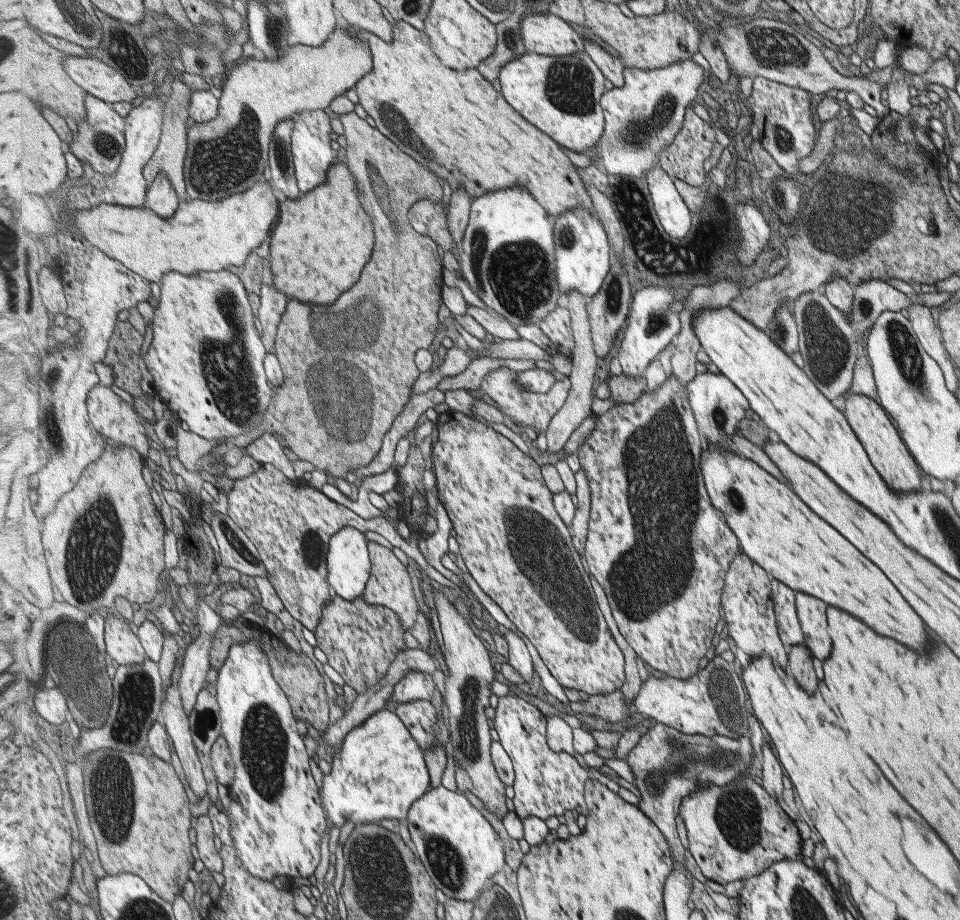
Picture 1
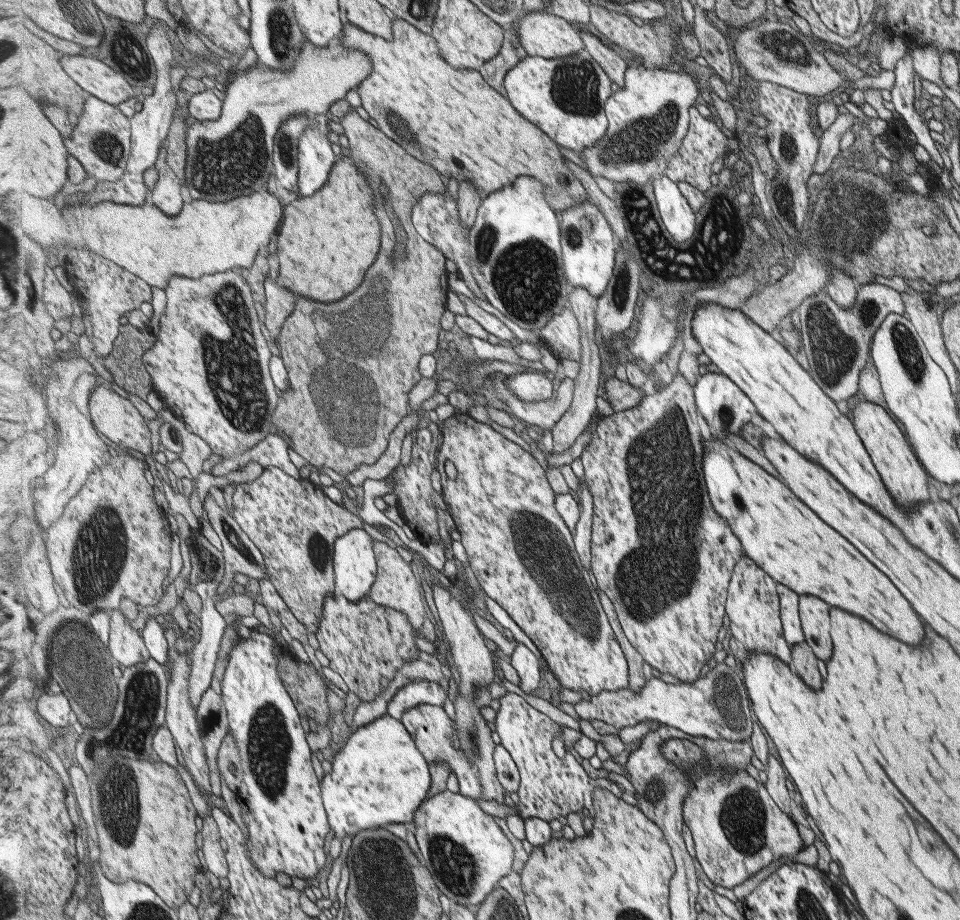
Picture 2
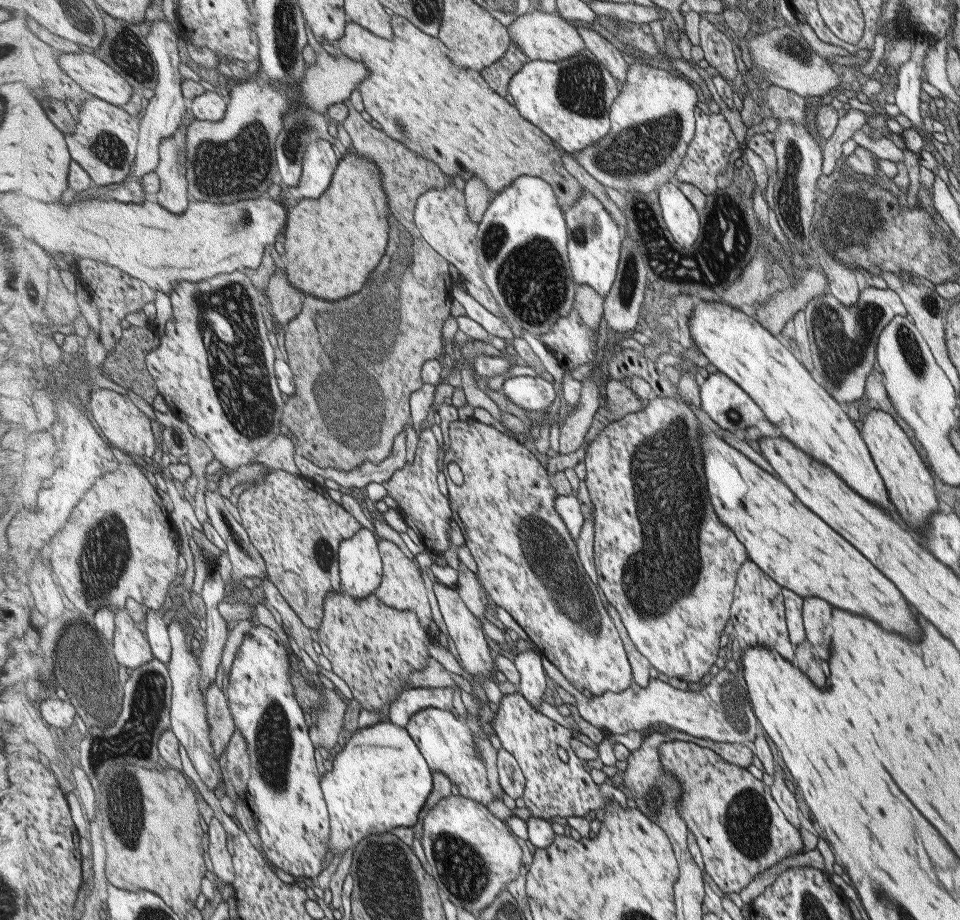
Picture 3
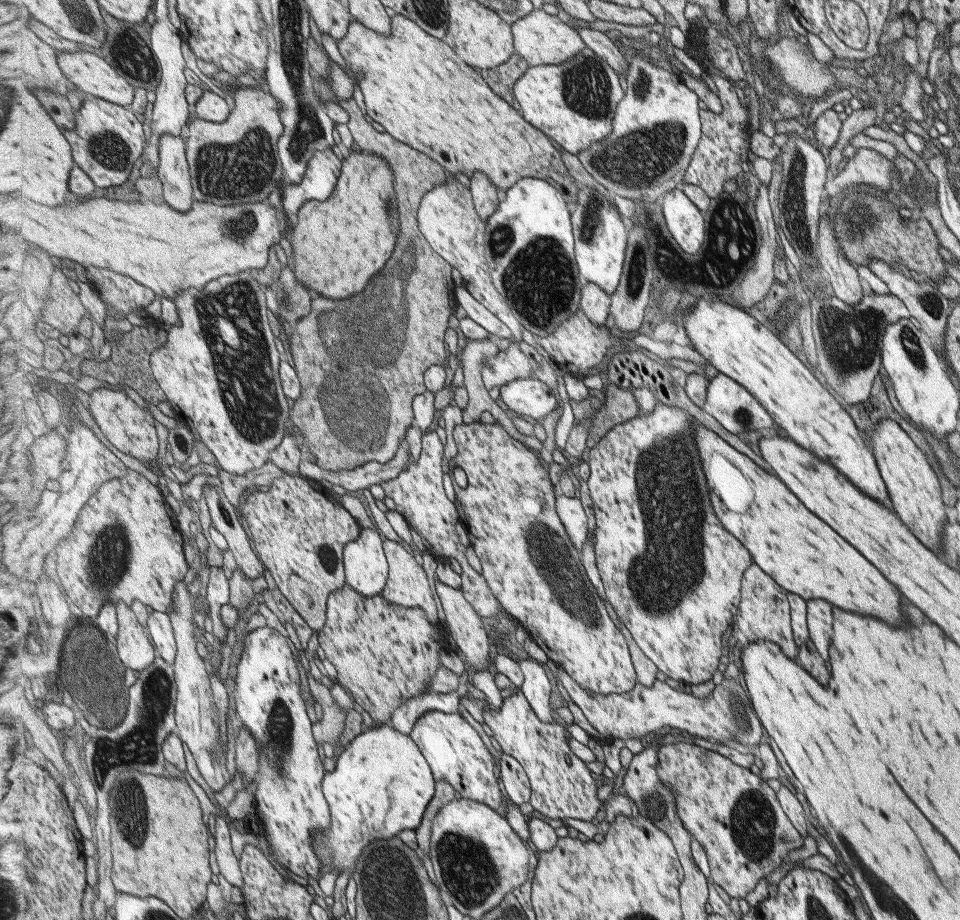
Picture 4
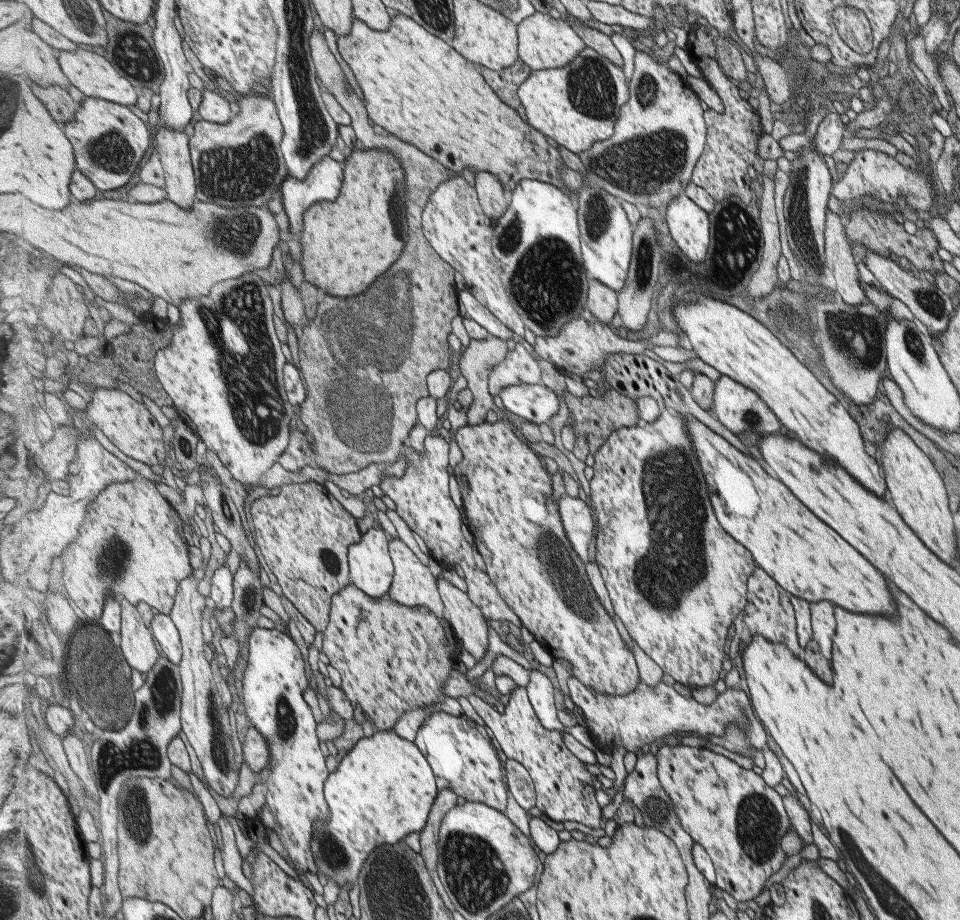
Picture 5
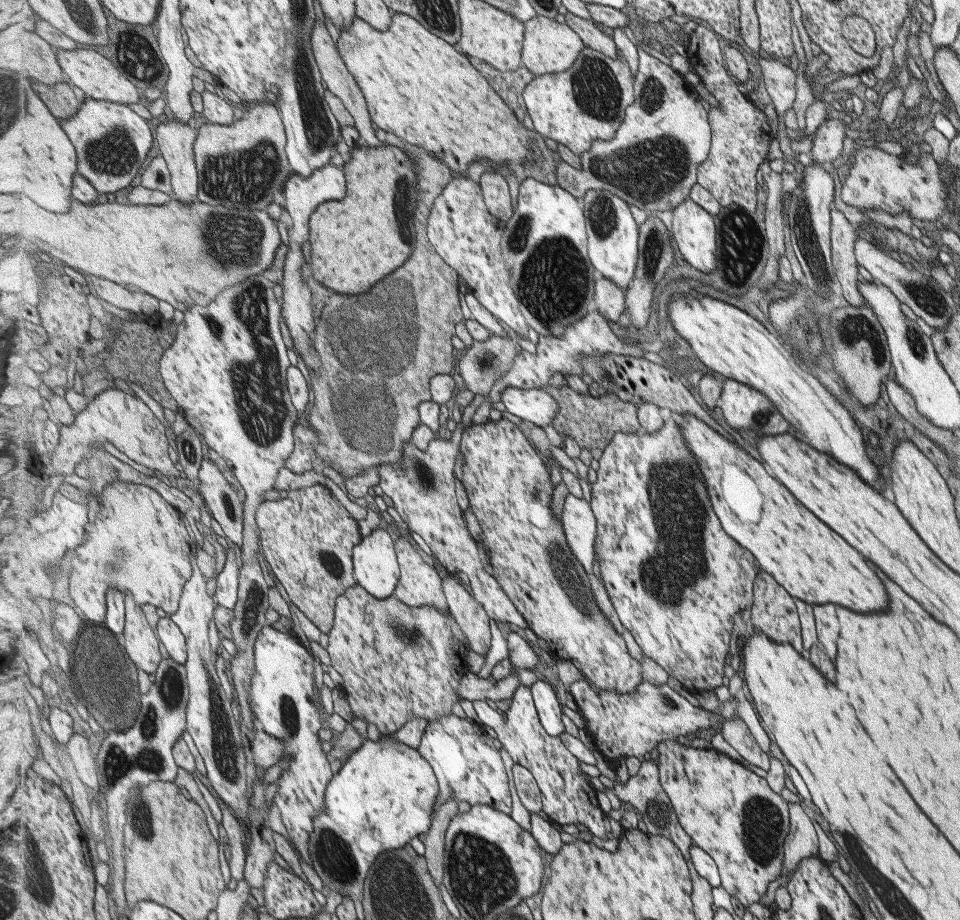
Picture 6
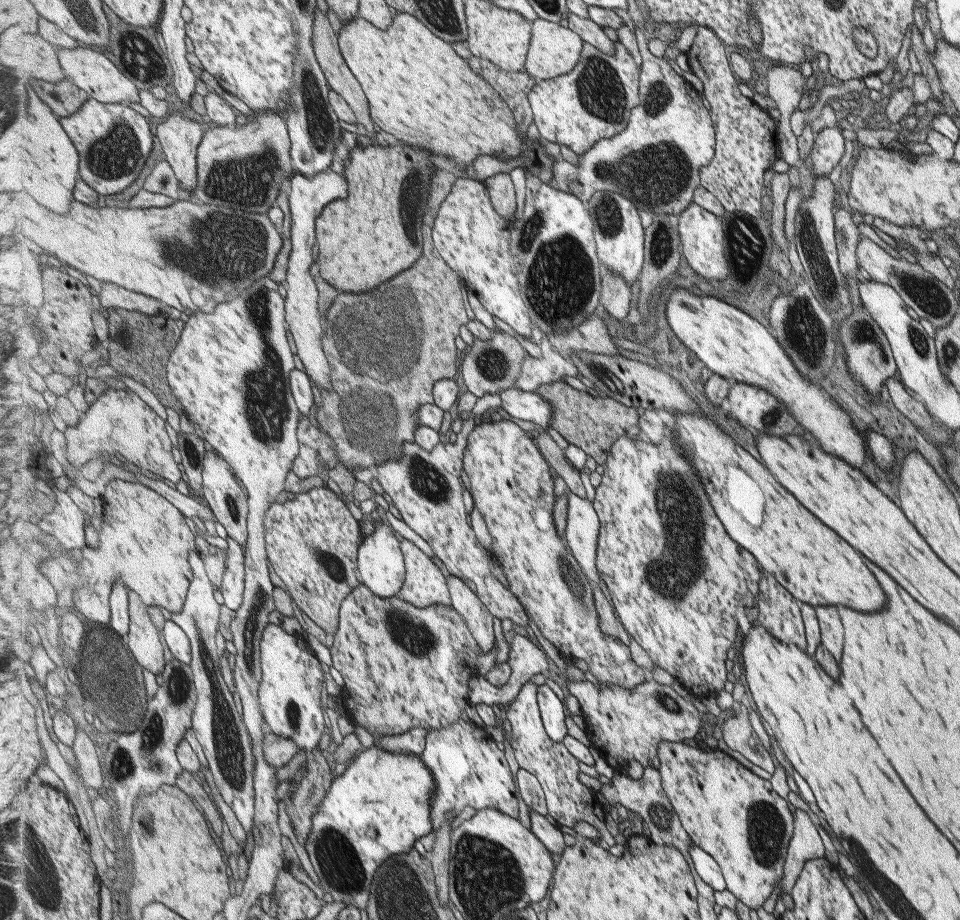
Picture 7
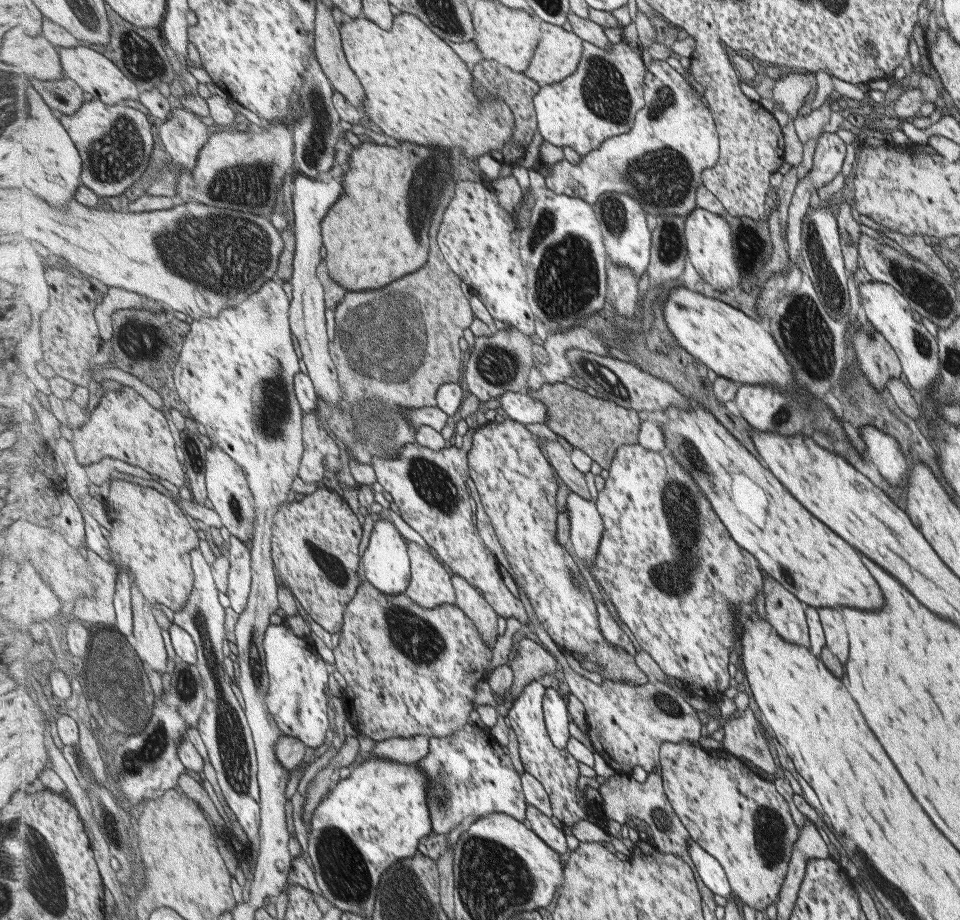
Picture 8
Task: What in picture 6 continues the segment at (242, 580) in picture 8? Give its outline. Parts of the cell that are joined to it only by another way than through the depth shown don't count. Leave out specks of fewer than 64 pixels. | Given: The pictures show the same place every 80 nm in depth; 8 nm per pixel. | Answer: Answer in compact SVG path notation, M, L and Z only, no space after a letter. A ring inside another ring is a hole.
M229 540L229 558L227 558L227 564L225 565L225 570L221 572L217 584L217 602L225 608L234 609L237 606L237 600L239 600L239 564L237 564L237 550L239 546L233 544L232 540Z

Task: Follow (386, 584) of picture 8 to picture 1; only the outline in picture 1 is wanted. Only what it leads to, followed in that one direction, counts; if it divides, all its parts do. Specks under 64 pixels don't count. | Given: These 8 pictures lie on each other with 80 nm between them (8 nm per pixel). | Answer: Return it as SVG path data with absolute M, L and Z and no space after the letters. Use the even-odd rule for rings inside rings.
M346 526L330 540L327 566L329 567L328 582L332 584L333 593L353 601L363 596L372 577L372 556L369 550L369 540L361 530Z

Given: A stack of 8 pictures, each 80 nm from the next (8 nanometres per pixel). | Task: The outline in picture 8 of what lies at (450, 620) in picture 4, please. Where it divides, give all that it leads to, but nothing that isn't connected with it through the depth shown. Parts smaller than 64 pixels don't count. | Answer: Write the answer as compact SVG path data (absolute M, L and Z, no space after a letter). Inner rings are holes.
M453 574L452 579L457 593L456 605L473 619L485 642L488 642L490 647L495 646L499 636L497 620L500 614L466 578Z

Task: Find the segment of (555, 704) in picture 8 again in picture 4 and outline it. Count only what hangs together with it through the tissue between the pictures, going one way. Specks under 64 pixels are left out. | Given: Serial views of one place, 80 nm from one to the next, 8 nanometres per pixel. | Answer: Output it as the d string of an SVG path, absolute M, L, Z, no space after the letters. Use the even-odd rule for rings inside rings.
M535 659L519 660L525 680L519 689L525 693L533 710L543 722L555 722L553 706L551 706L551 680L545 665Z

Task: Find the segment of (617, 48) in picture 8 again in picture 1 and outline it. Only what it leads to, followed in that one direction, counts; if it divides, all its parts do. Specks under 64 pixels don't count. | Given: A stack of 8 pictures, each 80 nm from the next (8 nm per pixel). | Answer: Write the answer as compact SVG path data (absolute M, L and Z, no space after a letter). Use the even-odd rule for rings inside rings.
M587 51L574 55L545 56L525 53L504 66L499 75L505 98L529 122L552 136L561 146L579 153L589 153L606 131L601 97L610 83Z

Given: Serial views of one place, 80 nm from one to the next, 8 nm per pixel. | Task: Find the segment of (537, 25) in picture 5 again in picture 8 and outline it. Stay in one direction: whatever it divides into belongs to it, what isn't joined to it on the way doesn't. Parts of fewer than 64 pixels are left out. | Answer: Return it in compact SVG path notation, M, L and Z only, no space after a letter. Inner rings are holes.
M542 21L541 25L541 38L536 56L533 57L532 64L529 65L525 74L542 87L563 82L576 73L584 56L584 38L577 36L573 30L567 32L565 28L545 21Z

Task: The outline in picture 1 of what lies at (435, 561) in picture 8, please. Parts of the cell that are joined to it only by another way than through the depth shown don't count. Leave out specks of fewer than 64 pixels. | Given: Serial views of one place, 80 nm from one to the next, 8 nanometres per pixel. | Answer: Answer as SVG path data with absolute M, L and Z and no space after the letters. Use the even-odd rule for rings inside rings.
M369 541L370 555L372 556L372 577L369 578L368 586L365 589L363 598L368 603L377 604L380 606L389 607L394 610L404 624L406 630L409 630L415 626L417 618L419 618L419 600L417 600L417 594L415 594L415 588L413 588L413 580L409 576L409 570L407 565L403 564L395 552L391 548L381 546L377 542Z

